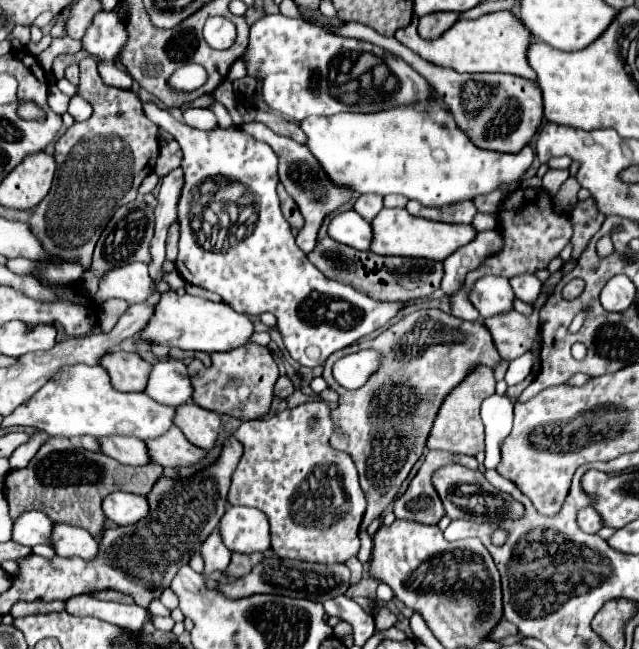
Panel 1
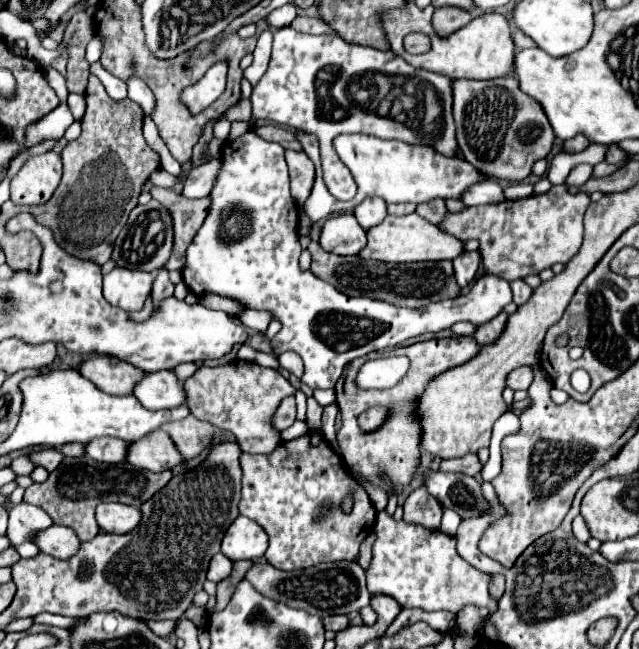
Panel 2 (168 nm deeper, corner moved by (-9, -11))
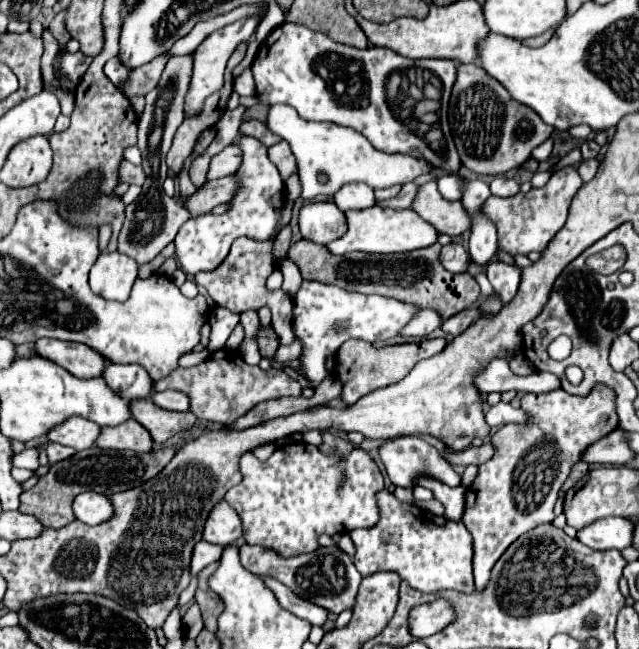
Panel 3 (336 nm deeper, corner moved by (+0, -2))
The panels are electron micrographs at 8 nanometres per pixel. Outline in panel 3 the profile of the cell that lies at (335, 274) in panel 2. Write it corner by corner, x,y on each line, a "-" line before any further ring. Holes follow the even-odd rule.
299,240
291,244
287,258
297,264
303,280
317,280
323,284
333,284
347,292
389,296
399,302
415,304
419,308
437,310
441,320
447,320
453,314
477,302
481,290
469,272
463,272
463,274
447,272
439,262
439,250
441,246
433,244
429,248
421,248
421,250
413,250
405,254
389,254
389,256
363,254
363,252
335,256
335,254
327,254
325,246
321,244

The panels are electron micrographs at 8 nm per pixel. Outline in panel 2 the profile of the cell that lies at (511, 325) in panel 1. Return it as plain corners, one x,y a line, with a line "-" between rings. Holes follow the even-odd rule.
502,311
496,319
484,323
484,327
478,327
474,339
476,339
480,345
494,343
494,341
500,337
500,333
504,333
504,329
506,329
506,321
508,321
508,313

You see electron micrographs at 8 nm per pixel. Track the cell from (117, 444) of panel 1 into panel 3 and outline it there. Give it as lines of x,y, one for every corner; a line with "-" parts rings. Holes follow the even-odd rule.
71,416
65,422
53,426
47,432
47,440
63,444
63,446
71,446
75,450
85,450
85,448
93,446
93,442
99,434
99,428
101,426
97,426
95,422
87,422
85,418

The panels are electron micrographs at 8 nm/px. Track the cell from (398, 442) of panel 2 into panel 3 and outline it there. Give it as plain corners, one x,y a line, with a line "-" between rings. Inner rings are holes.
443,338
423,340
419,344
395,344
395,346
385,346
385,348
373,348
369,342
359,339
347,340
341,346
341,350
337,352
337,366
333,372
345,384
343,392
341,392
345,404
353,404
361,396
365,396
377,388
385,388
389,384
403,380
419,360
439,354
445,346
447,346
447,340
443,340

